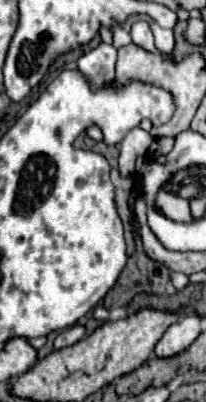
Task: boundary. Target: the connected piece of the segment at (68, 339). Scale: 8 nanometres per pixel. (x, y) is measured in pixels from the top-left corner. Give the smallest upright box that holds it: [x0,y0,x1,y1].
[55,324,85,350]

